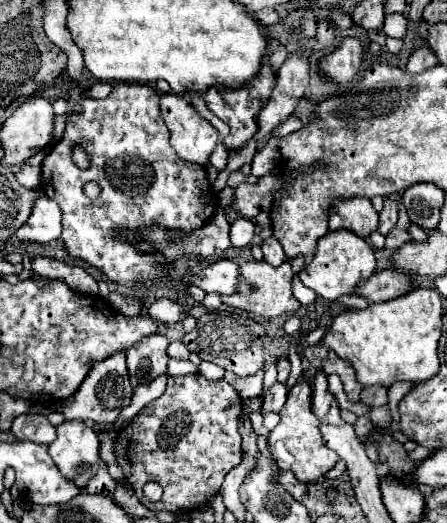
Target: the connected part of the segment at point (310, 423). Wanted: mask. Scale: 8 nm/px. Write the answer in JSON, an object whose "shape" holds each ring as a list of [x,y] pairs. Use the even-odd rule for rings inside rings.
{"shape":[[[302,380],[290,388],[288,400],[280,410],[280,424],[268,434],[268,446],[278,468],[294,472],[302,482],[314,482],[322,478],[338,462],[338,454],[326,448],[320,434],[320,422],[312,414],[312,388],[308,382]],[[288,454],[292,454],[294,460],[288,460]]]}

